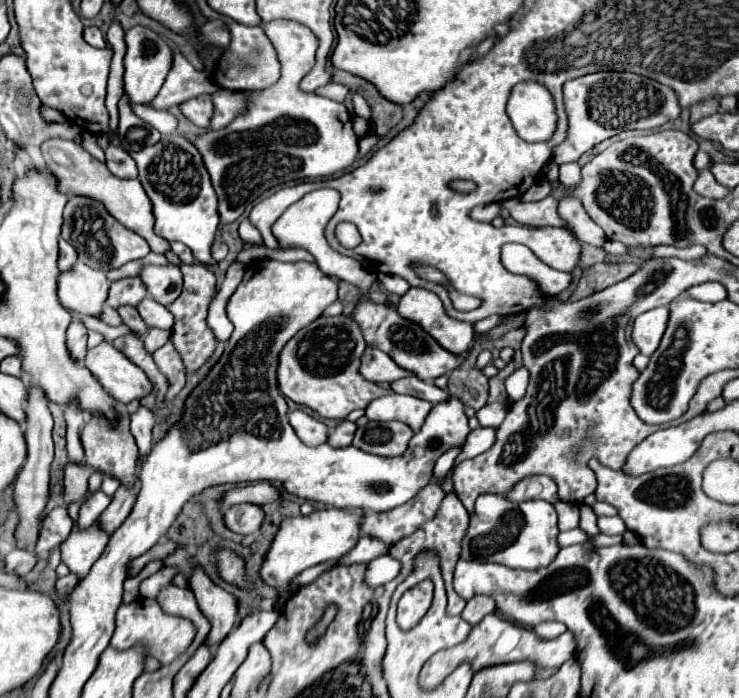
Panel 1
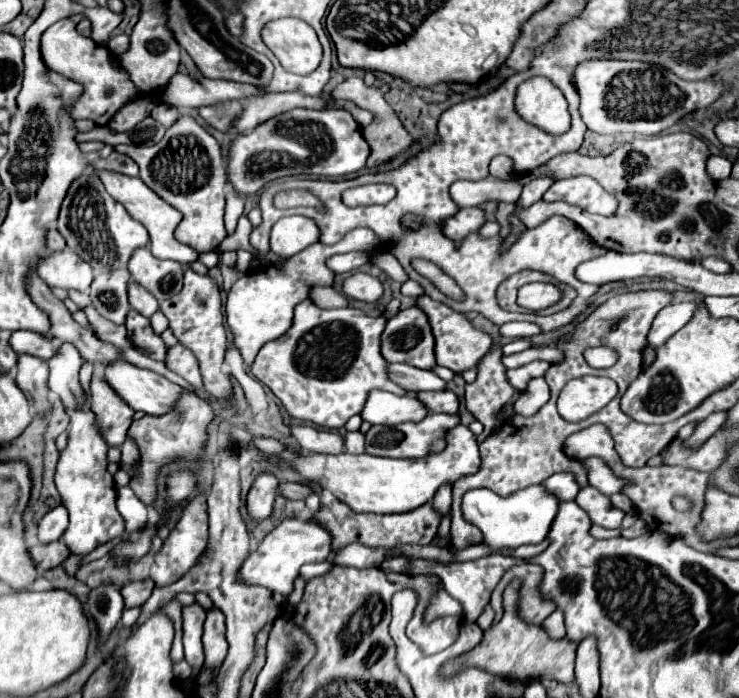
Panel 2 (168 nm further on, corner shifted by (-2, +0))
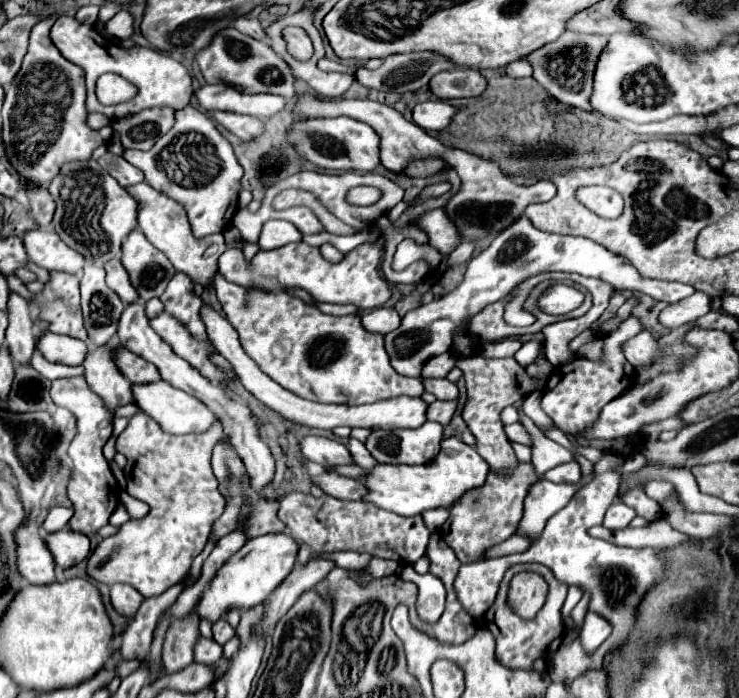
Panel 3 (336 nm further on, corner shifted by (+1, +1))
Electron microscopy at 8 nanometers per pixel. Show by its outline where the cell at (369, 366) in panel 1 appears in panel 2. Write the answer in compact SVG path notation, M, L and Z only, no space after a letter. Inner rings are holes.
M390 364L390 376L394 382L398 382L402 388L410 392L436 392L446 390L446 382L438 378L432 370L414 368L408 364Z

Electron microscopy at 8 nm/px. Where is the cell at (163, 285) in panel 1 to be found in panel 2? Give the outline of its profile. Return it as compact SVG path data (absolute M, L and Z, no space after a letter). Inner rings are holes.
M146 246L134 250L128 264L128 272L160 302L178 294L182 288L182 266L174 260L160 260L152 256L152 252Z

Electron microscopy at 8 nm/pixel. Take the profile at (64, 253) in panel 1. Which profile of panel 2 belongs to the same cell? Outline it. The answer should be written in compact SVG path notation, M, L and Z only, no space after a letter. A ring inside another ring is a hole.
M54 224L48 226L48 232L46 232L46 246L48 246L50 252L54 252L54 250L62 250L62 248L66 246L64 238L58 234L58 230L56 230Z

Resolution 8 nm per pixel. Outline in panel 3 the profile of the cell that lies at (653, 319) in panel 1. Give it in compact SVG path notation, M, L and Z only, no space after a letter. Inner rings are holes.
M697 291L691 297L681 299L679 303L667 305L659 313L659 323L663 325L665 331L673 331L673 329L683 327L685 323L699 319L705 313L709 313L709 295Z

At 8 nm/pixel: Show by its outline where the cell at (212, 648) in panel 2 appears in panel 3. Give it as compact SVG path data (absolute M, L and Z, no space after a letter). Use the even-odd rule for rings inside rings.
M219 619L219 621L213 623L213 639L215 639L215 643L225 645L233 637L233 633L235 633L233 627L225 619Z

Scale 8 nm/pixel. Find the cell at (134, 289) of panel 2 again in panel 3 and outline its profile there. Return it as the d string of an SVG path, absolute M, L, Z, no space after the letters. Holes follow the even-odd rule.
M119 257L111 259L105 265L105 269L107 269L107 285L121 297L121 301L127 303L127 305L129 303L137 303L139 301L139 293L131 285L131 281L127 277L127 271L121 265L121 259Z

